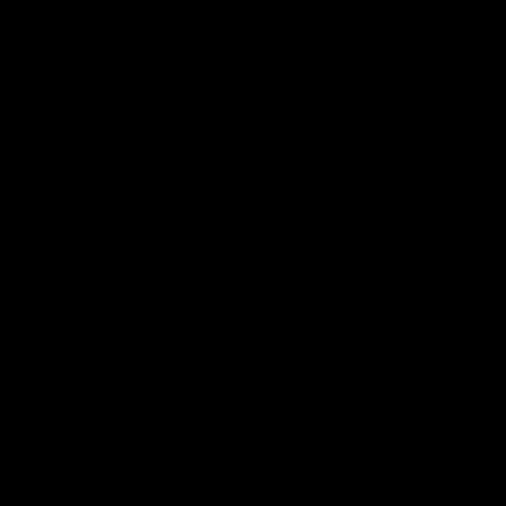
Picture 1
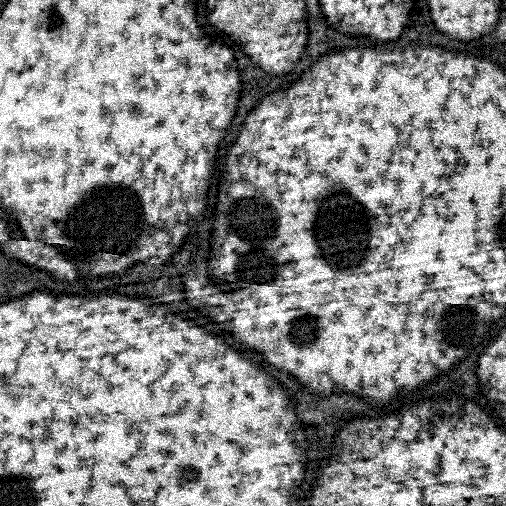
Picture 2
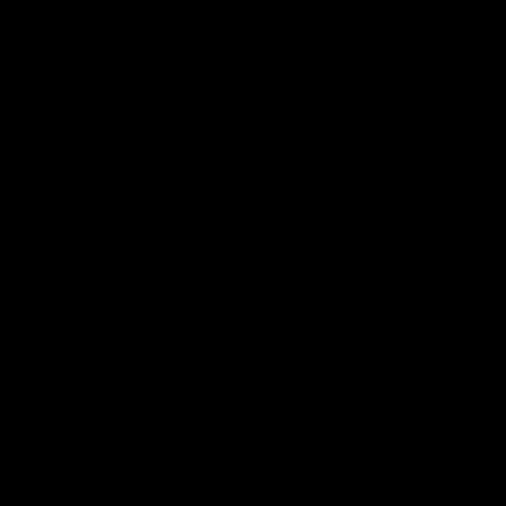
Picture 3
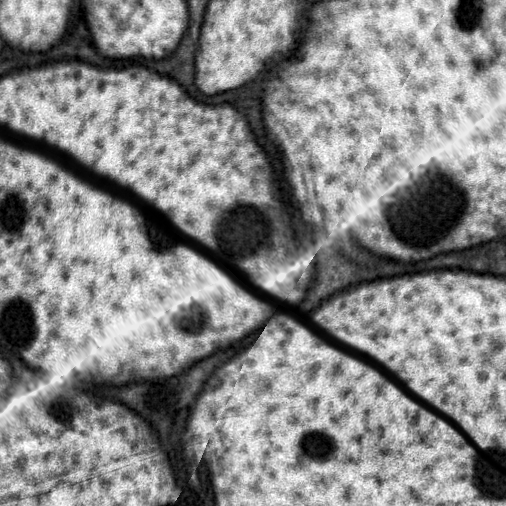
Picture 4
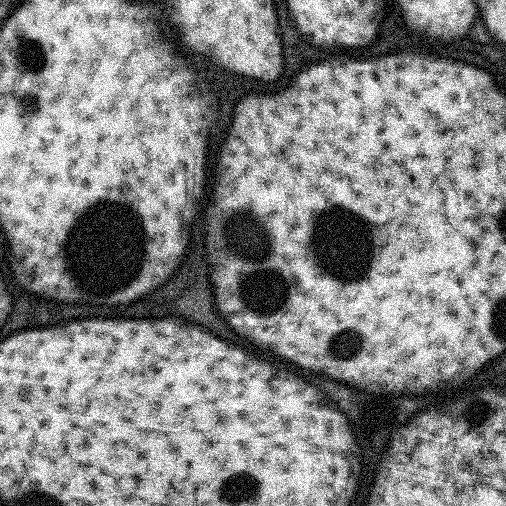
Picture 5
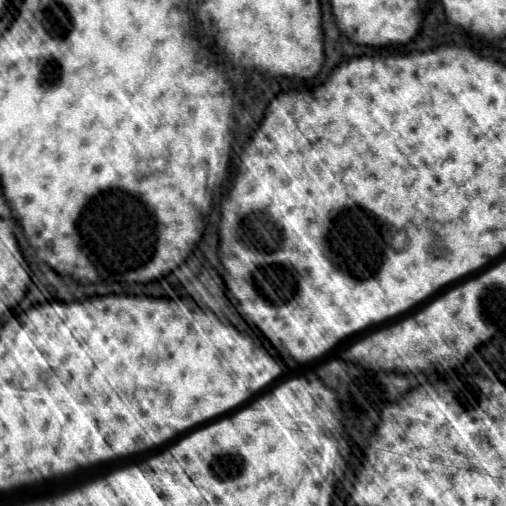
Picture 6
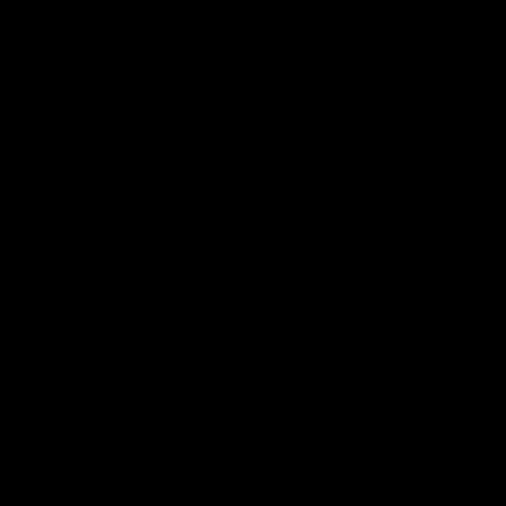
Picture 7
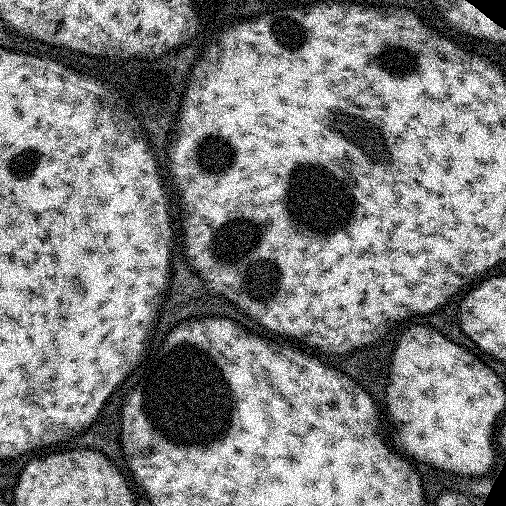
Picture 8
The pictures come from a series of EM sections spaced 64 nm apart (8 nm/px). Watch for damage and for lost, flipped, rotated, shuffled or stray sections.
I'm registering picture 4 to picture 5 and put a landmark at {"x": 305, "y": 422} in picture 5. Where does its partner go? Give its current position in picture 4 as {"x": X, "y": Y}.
{"x": 249, "y": 382}

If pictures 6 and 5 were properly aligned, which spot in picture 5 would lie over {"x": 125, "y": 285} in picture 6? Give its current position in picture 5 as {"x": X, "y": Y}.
{"x": 106, "y": 307}

